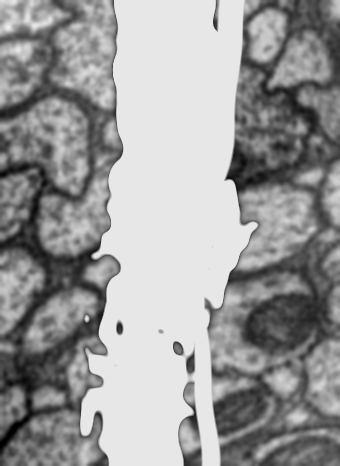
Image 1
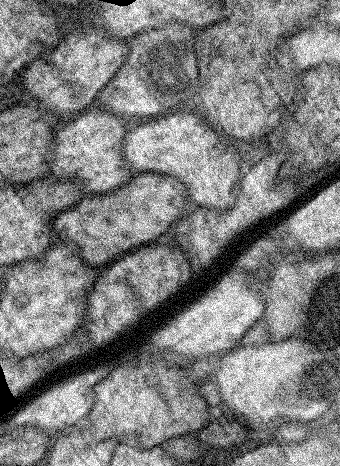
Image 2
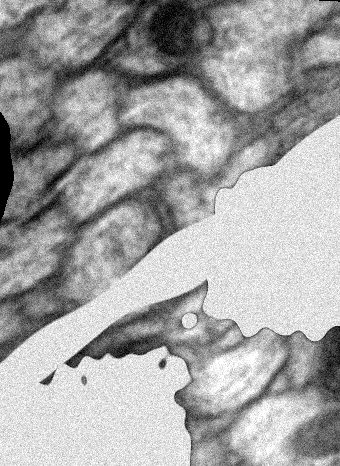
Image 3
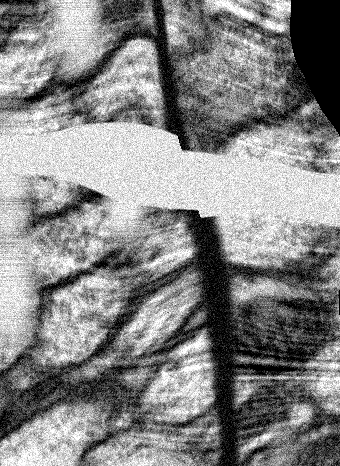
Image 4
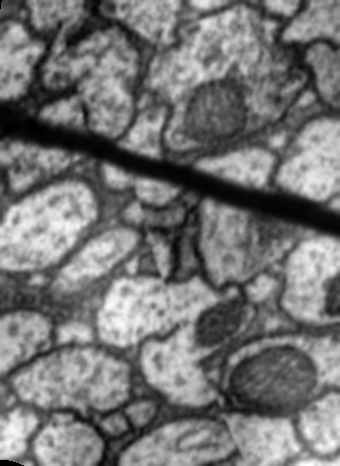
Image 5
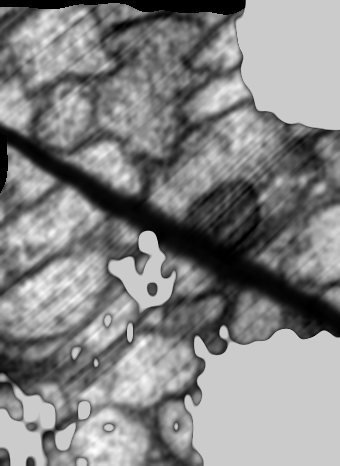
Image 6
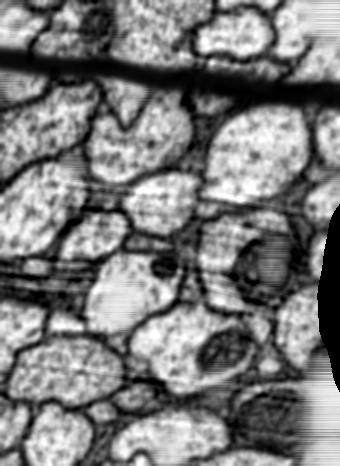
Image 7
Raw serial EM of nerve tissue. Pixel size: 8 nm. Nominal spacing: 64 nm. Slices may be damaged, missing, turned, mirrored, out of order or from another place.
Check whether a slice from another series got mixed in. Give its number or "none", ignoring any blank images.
none

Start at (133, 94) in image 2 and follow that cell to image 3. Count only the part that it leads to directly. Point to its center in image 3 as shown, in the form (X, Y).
(170, 29)

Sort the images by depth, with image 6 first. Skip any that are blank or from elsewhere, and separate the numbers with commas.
6, 5, 1, 7, 4, 3, 2

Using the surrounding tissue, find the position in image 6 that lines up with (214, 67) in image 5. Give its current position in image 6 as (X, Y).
(224, 172)

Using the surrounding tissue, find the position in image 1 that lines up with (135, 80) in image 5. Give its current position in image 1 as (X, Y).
(82, 145)

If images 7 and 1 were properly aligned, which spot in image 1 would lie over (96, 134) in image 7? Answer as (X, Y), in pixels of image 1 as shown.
(51, 209)

